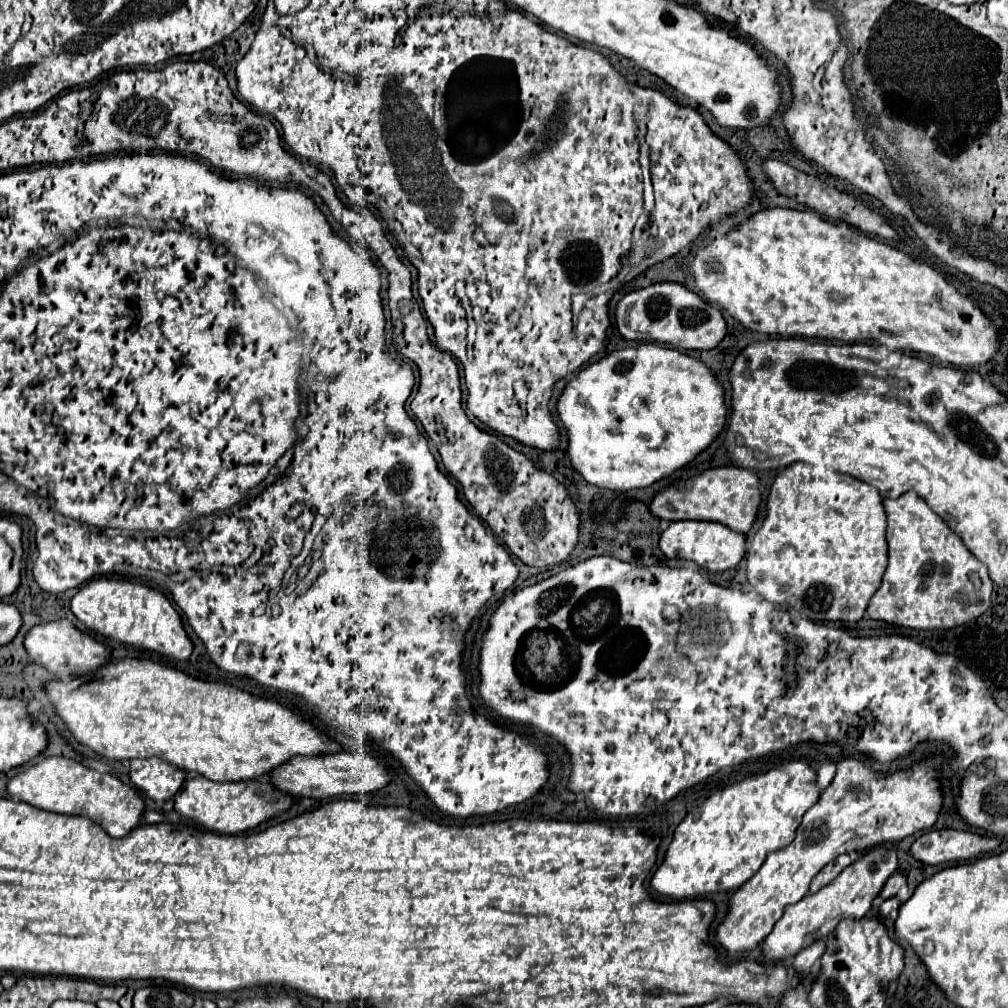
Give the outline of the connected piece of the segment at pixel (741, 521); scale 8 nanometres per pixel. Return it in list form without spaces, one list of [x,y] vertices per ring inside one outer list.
[[[724,466],[724,468],[710,468],[694,478],[678,482],[664,492],[656,494],[650,512],[660,520],[708,520],[726,524],[730,530],[740,534],[748,534],[756,522],[758,506],[762,502],[760,480],[758,474],[752,470],[744,470],[738,466]]]

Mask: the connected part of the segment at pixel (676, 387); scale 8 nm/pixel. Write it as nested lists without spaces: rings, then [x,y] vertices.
[[[644,342],[636,348],[626,348],[626,350],[618,350],[618,352],[612,352],[608,354],[606,358],[590,364],[586,370],[578,372],[578,376],[574,380],[570,380],[558,400],[558,414],[560,414],[560,420],[562,424],[566,426],[566,432],[568,432],[568,456],[570,456],[570,462],[572,466],[584,476],[584,480],[588,484],[594,484],[598,488],[606,488],[606,490],[612,490],[612,492],[628,492],[632,488],[648,488],[652,486],[654,482],[674,474],[676,470],[688,466],[700,452],[704,452],[714,440],[716,436],[722,432],[724,424],[726,424],[726,404],[724,404],[724,388],[720,386],[720,382],[716,380],[716,376],[710,372],[708,366],[704,366],[700,360],[688,356],[688,354],[682,354],[674,348],[664,348],[660,344],[654,344],[654,342]]]

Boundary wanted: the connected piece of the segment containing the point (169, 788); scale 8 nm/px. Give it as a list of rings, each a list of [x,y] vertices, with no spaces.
[[[136,758],[130,762],[130,780],[152,800],[170,800],[186,780],[186,772],[160,760]]]

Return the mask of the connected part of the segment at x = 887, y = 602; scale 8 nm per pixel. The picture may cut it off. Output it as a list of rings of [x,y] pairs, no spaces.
[[[916,492],[884,502],[888,514],[888,568],[882,586],[868,604],[868,616],[916,630],[950,630],[976,620],[990,608],[992,580],[988,570],[968,552],[940,516]]]

